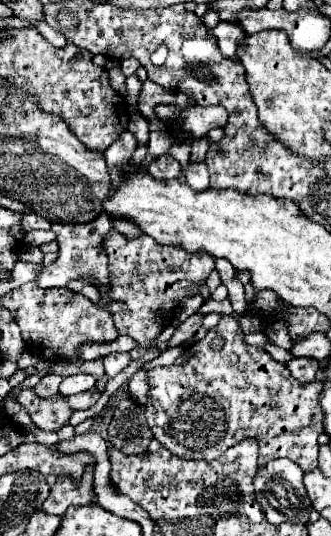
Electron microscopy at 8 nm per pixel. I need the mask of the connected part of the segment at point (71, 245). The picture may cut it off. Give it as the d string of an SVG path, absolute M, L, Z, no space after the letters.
M100 213L100 217L96 217L94 221L86 223L86 225L64 225L64 223L54 223L52 231L58 235L58 259L40 269L36 275L36 285L40 287L64 287L70 279L88 279L90 283L100 281L106 283L108 281L108 261L106 261L106 253L102 251L102 241L104 235L110 231L110 217L106 217L106 213Z

